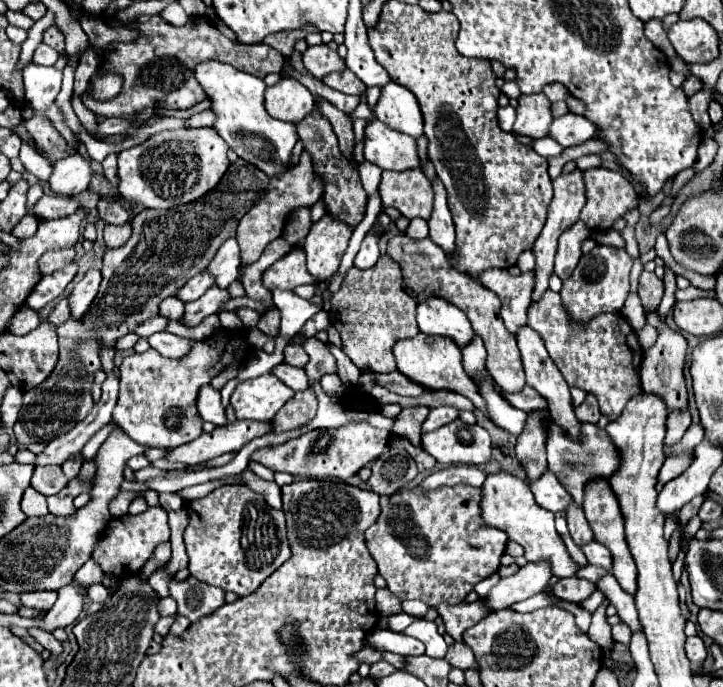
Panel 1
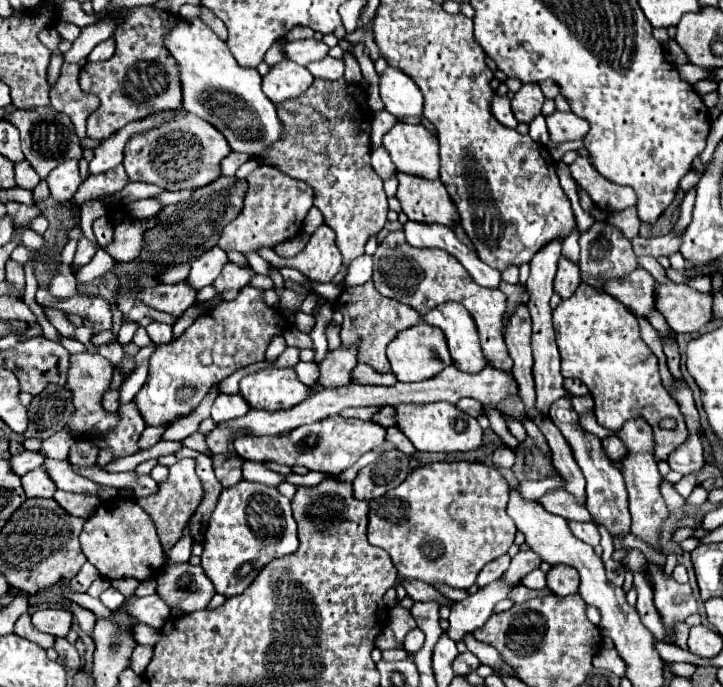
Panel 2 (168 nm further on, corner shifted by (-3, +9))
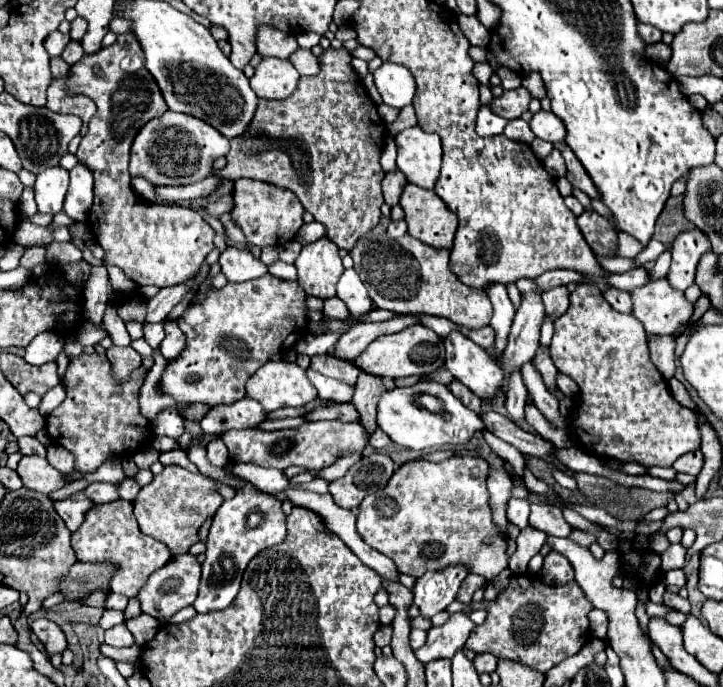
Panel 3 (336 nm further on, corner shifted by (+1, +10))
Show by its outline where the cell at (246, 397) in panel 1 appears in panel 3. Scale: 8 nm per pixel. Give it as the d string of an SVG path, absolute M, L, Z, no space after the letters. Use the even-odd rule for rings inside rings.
M267 362L249 378L247 396L261 402L265 412L273 412L285 406L305 406L317 398L317 390L297 364Z

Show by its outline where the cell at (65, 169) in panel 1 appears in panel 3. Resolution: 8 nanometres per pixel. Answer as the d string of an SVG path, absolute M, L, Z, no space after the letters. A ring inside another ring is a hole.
M59 166L37 174L37 182L33 190L35 190L35 202L39 212L43 214L61 212L67 186L69 186L69 172Z

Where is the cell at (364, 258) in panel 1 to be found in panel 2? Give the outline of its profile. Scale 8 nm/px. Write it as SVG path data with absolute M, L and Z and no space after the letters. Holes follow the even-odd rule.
M359 255L357 259L351 261L349 265L349 273L345 277L345 287L353 287L353 285L363 285L365 281L369 281L373 275L373 257L371 255Z

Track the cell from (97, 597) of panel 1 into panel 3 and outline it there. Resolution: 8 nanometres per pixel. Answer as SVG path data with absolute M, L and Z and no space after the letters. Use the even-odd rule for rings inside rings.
M115 592L109 594L107 600L105 600L107 608L113 608L113 610L125 610L127 608L127 602L129 602L129 598L125 598L121 594L115 594Z

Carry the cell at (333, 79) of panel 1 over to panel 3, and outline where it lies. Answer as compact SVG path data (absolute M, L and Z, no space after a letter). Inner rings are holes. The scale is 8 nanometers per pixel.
M297 48L297 52L293 52L293 56L289 56L289 62L297 68L299 74L315 74L319 72L319 64L317 64L317 58L311 54L311 50L303 50L303 48Z

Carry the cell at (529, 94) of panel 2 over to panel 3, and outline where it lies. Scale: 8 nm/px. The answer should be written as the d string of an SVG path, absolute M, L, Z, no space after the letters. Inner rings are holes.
M521 86L517 90L505 90L499 98L493 98L489 108L491 112L495 112L497 116L503 116L505 120L513 120L513 118L519 118L529 108L529 102L531 102L531 96Z

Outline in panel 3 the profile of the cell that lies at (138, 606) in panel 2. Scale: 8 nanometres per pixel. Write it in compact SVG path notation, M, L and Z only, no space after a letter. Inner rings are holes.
M105 610L99 626L101 626L103 630L109 630L109 628L121 624L121 622L123 622L123 612L119 612L119 610Z

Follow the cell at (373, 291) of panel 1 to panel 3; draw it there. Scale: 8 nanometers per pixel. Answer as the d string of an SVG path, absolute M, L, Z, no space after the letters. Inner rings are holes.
M367 372L359 374L359 380L355 386L355 396L353 396L353 406L359 412L359 424L365 428L367 436L371 436L377 428L375 408L377 408L377 396L381 392L385 392L383 378L369 376Z

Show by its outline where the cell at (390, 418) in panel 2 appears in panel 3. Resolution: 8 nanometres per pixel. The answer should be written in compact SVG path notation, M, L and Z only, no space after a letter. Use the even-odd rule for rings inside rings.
M325 404L325 406L317 406L315 410L307 412L303 418L307 422L317 422L317 420L357 422L357 412L355 412L353 404Z

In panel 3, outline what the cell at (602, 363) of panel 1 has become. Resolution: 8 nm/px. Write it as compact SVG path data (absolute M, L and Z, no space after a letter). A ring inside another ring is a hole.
M593 282L577 284L571 292L571 306L567 316L555 320L555 334L551 342L551 360L559 372L567 374L579 386L579 396L573 398L569 412L569 436L587 452L595 456L613 458L621 464L639 462L643 466L665 466L669 468L679 456L701 448L699 420L695 412L683 408L667 386L667 380L655 368L649 358L649 346L641 322L631 314L621 314L603 298L601 290Z

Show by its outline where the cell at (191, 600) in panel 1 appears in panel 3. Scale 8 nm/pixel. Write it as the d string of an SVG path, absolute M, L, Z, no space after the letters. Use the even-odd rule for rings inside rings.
M193 554L175 556L165 568L155 570L149 576L149 580L145 582L145 586L139 590L137 598L139 598L143 614L149 614L149 616L153 616L157 620L167 620L175 612L179 612L181 608L191 606L193 600L197 598L199 580L201 580L201 564L197 562L197 558Z

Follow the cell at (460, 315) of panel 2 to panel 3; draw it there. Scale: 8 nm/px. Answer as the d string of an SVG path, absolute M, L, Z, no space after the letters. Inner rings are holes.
M451 332L445 340L445 368L481 400L493 400L503 390L503 370L485 348Z

